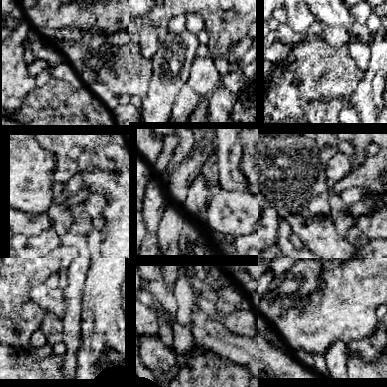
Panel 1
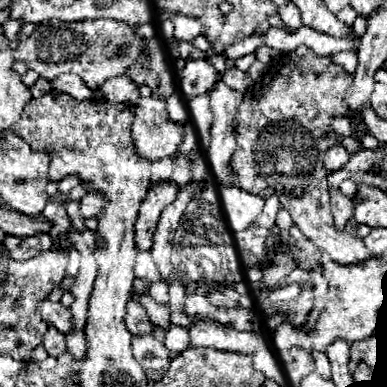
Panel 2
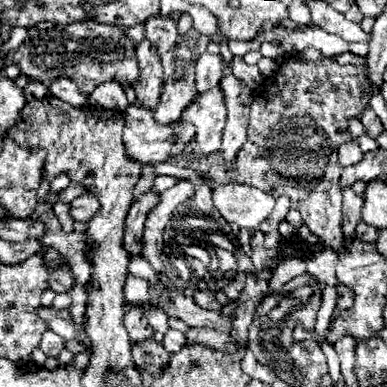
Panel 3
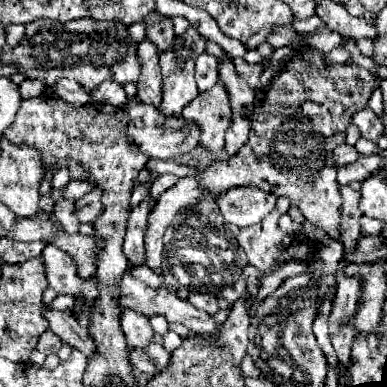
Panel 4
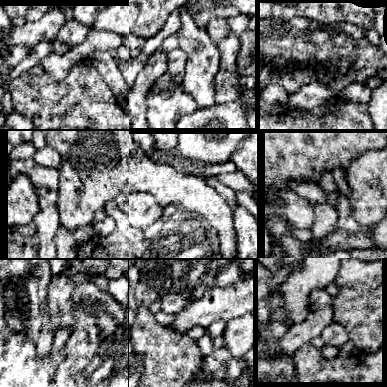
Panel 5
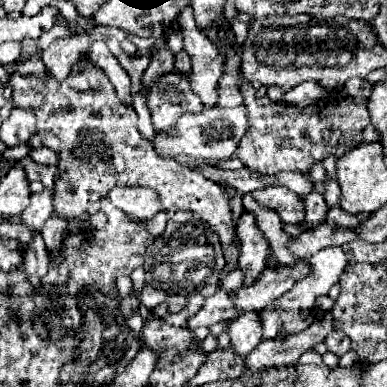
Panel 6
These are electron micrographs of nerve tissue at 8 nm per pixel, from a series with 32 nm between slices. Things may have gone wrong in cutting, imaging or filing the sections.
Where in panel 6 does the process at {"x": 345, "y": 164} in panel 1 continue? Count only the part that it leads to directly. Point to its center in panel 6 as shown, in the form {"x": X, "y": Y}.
{"x": 42, "y": 156}

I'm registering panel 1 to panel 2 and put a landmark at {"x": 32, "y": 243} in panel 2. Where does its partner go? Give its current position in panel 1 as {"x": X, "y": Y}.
{"x": 39, "y": 244}

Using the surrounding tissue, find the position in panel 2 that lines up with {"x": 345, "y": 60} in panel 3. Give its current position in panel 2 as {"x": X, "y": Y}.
{"x": 335, "y": 60}

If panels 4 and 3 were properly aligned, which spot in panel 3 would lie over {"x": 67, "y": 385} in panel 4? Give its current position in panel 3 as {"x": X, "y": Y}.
{"x": 69, "y": 386}

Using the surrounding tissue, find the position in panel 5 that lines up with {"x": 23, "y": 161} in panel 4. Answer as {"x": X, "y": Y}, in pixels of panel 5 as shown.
{"x": 370, "y": 168}

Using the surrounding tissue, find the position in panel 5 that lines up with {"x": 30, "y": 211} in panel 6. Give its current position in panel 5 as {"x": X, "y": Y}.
{"x": 41, "y": 217}

